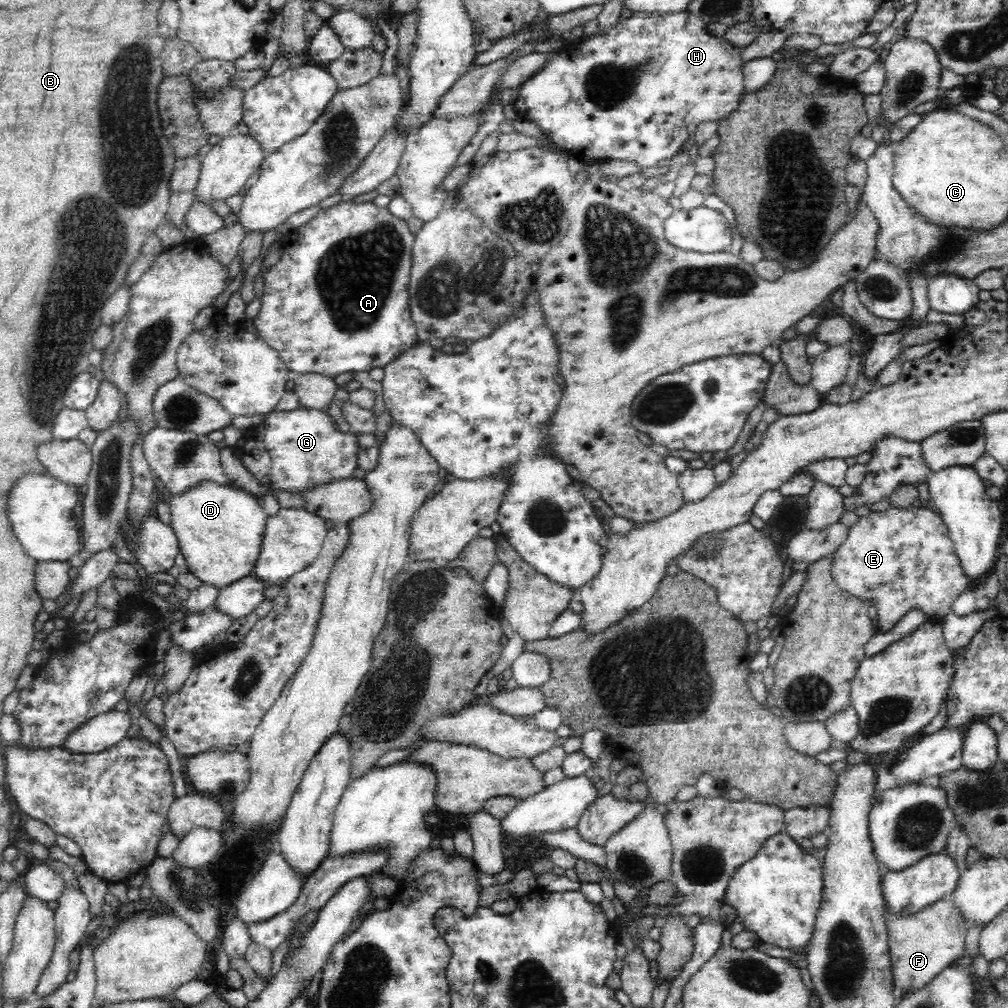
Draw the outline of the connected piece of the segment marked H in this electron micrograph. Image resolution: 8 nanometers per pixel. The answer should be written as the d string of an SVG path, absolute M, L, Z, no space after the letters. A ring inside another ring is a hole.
M682 11L676 14L642 14L641 12L633 13L629 18L627 18L624 22L621 22L622 24L616 24L614 27L611 27L608 31L608 34L606 36L594 36L594 38L590 38L588 42L584 42L582 46L574 46L573 44L566 44L566 50L562 50L562 52L558 52L558 54L554 54L552 52L552 56L550 56L550 62L547 62L547 56L546 56L546 66L540 68L536 74L531 75L529 79L527 79L526 82L522 83L522 86L519 87L519 93L518 96L515 98L515 101L513 102L514 108L517 110L517 118L520 118L522 120L528 120L534 122L540 130L547 136L547 141L551 144L555 144L556 147L559 147L562 149L562 152L566 153L568 156L572 156L578 160L582 161L588 161L588 160L599 160L599 161L611 161L611 160L621 160L624 162L629 162L630 164L634 164L637 167L642 168L668 168L670 164L670 160L674 158L682 149L687 149L689 146L689 139L691 136L694 135L694 145L698 148L704 146L710 140L713 138L714 134L717 133L717 126L722 122L724 118L728 118L728 116L731 116L732 112L734 110L738 110L738 106L740 106L740 102L742 102L742 98L744 98L744 95L746 94L746 89L744 89L744 73L743 73L743 65L742 64L742 49L738 46L734 46L734 44L728 42L728 39L726 37L714 37L712 36L708 29L707 24L700 19L700 17L696 16L694 13L690 11Z

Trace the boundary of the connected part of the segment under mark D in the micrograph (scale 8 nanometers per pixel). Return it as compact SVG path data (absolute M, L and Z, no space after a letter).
M202 482L194 490L172 496L169 504L171 529L177 538L189 572L220 591L238 579L252 575L259 558L265 532L263 505L246 491L216 482Z

